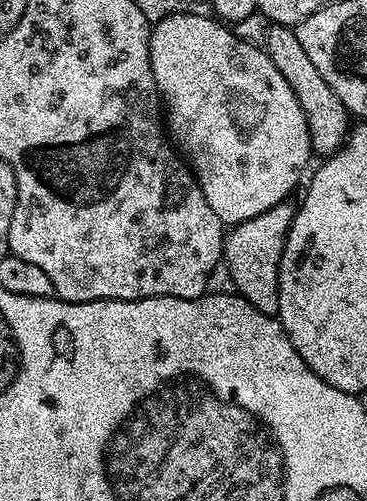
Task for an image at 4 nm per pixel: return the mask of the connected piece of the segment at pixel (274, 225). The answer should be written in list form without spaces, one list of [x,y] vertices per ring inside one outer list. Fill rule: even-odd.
[[[294,202],[277,203],[257,217],[234,224],[223,240],[222,262],[231,274],[232,288],[249,305],[272,317],[279,313],[279,266],[296,210]]]

